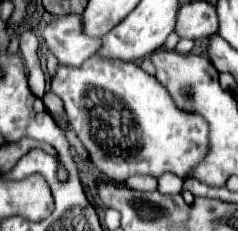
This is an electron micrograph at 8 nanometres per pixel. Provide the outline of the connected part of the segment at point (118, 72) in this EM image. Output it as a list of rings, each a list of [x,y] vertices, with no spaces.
[[[93,55],[81,67],[59,65],[55,77],[51,79],[51,91],[63,101],[65,115],[69,119],[71,129],[77,133],[93,163],[105,173],[107,179],[125,181],[131,175],[153,175],[159,177],[165,171],[171,171],[185,179],[187,171],[191,171],[205,155],[207,147],[207,127],[199,115],[185,115],[173,107],[169,93],[161,83],[145,73],[137,63],[107,59],[101,55]]]

